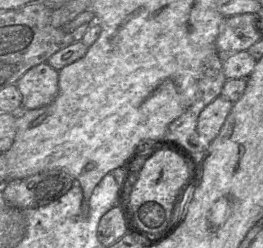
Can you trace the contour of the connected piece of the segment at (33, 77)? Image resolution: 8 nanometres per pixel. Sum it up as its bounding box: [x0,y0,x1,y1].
[16,62,58,109]

